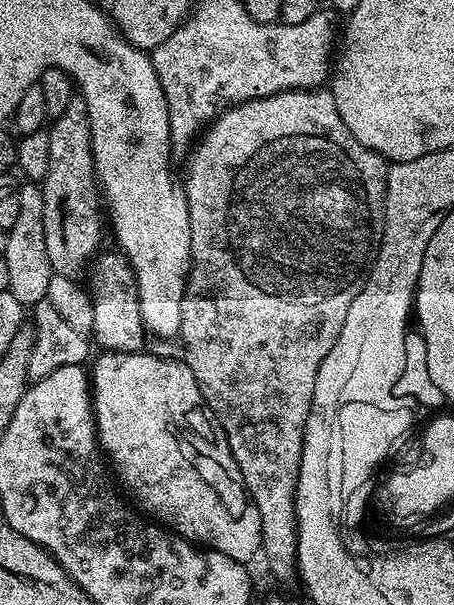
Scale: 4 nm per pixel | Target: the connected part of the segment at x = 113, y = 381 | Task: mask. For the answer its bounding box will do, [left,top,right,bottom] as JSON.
[92,351,262,564]

